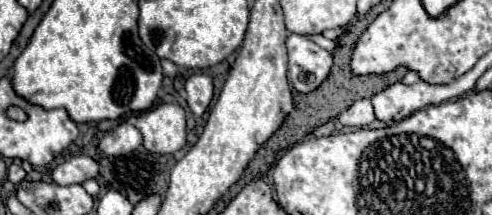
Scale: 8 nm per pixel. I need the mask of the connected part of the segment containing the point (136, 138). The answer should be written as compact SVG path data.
M120 123L116 129L104 133L98 147L104 155L126 155L142 145L142 135L134 125Z

